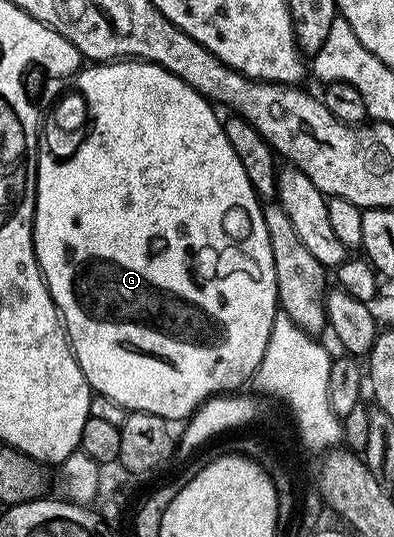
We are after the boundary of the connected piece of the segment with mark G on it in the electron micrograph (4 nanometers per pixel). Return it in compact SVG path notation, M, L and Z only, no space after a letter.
M145 60L95 62L80 67L73 83L83 88L87 100L91 100L91 136L87 136L87 144L75 152L75 160L67 160L67 164L59 164L59 156L39 157L39 169L35 171L35 242L41 246L39 269L59 309L71 351L92 389L130 411L157 414L168 422L183 422L211 397L242 389L239 387L254 377L265 354L279 308L279 295L263 204L245 174L245 166L241 166L241 158L237 158L233 146L229 146L224 121L214 112L212 101L169 70Z

